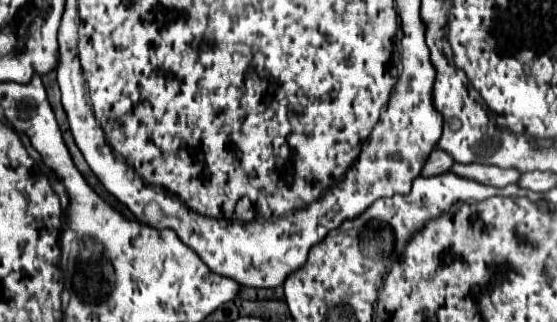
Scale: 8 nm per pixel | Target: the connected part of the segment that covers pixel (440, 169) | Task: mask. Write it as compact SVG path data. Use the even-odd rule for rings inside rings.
M436 148L436 150L432 150L432 154L428 156L428 160L426 160L420 176L438 176L438 174L444 174L444 172L450 170L452 164L454 164L452 158L448 158L448 154L442 154L442 150Z

